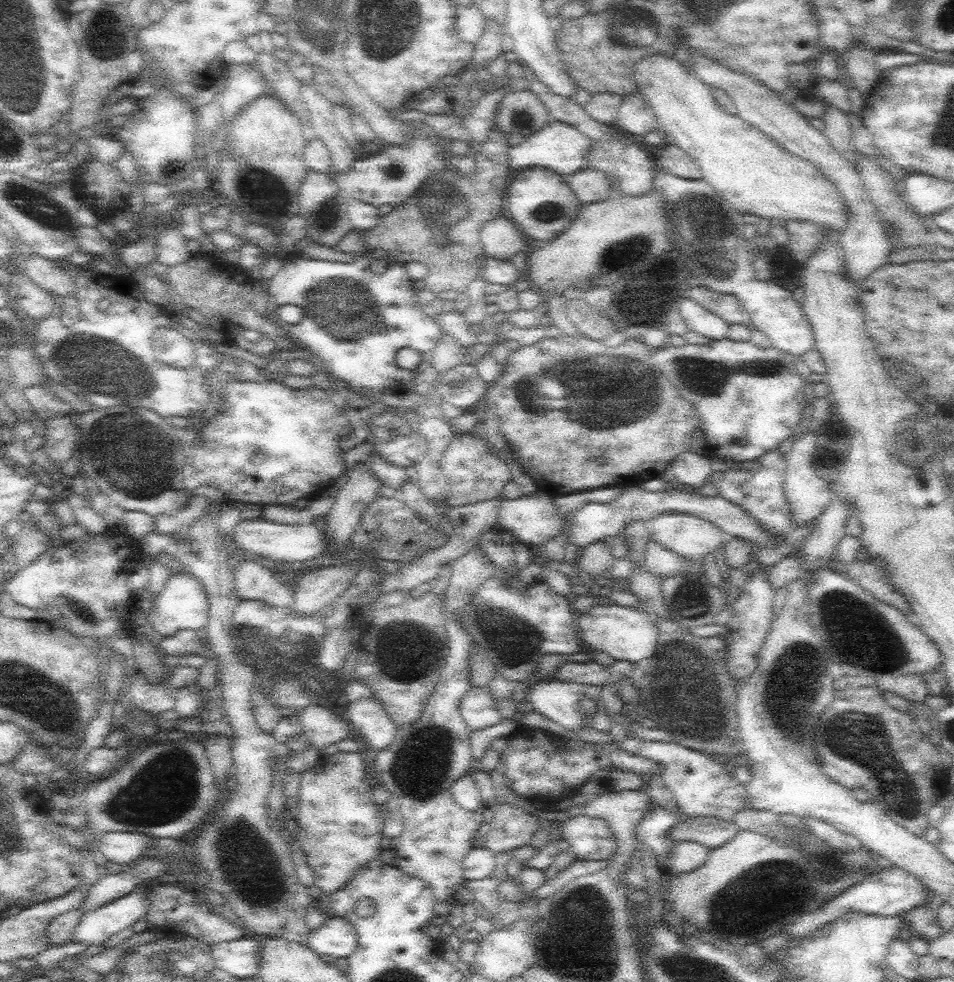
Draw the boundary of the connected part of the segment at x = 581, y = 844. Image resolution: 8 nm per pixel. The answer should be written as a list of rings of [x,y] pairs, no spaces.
[[[588,815],[570,817],[563,822],[561,836],[571,846],[571,852],[580,860],[607,860],[617,849],[615,834],[609,827],[608,822],[601,818],[592,818]]]

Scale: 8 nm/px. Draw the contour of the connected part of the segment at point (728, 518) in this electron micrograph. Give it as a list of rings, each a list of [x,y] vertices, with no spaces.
[[[634,486],[626,489],[610,504],[589,502],[582,508],[574,511],[574,517],[572,517],[572,519],[565,517],[565,530],[559,532],[559,534],[557,534],[554,539],[548,541],[546,545],[538,546],[541,552],[537,554],[536,557],[561,563],[564,556],[564,549],[568,543],[586,548],[588,545],[602,541],[607,537],[612,538],[618,536],[623,532],[624,527],[633,520],[642,519],[646,522],[668,513],[686,513],[692,516],[699,516],[723,529],[727,539],[739,537],[748,544],[752,542],[752,545],[756,544],[765,548],[784,544],[784,538],[786,537],[784,535],[773,535],[770,531],[765,531],[762,523],[758,523],[744,508],[737,504],[730,503],[723,495],[719,494],[714,497],[706,497],[700,495],[700,493],[686,493],[684,491],[675,490],[674,488],[660,490],[658,492],[646,492],[638,488],[638,486]]]

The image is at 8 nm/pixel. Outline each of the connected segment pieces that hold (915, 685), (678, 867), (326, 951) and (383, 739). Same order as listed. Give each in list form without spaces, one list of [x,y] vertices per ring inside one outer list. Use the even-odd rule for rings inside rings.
[[[886,673],[876,678],[878,688],[888,691],[913,702],[924,702],[928,696],[926,680],[923,676],[912,674],[906,676],[892,676]]]
[[[687,840],[674,846],[667,858],[668,874],[682,875],[700,868],[709,859],[711,850],[699,842]]]
[[[331,917],[317,930],[311,932],[308,946],[318,955],[348,959],[358,945],[358,934],[352,922],[341,917]]]
[[[378,697],[351,702],[347,710],[348,722],[355,729],[355,734],[362,734],[372,750],[384,750],[395,739],[399,727]]]

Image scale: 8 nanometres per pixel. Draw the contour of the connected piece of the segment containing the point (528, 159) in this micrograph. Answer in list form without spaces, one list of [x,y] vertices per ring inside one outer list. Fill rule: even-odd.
[[[551,121],[538,132],[522,140],[520,144],[511,145],[507,166],[516,170],[532,167],[551,168],[568,181],[574,173],[587,168],[587,156],[592,143],[593,139],[580,132],[578,128],[565,122]]]

